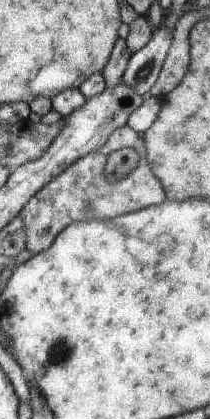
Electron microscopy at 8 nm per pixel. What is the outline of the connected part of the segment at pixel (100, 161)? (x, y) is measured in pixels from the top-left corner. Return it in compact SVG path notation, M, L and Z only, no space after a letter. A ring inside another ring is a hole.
M128 125L121 126L100 150L82 157L39 190L18 214L26 230L26 248L33 255L40 254L47 251L53 245L55 238L73 223L111 219L129 213L131 210L139 210L151 204L157 205L166 200L164 186L156 178L146 158L146 150L147 144L135 130ZM120 149L136 151L138 164L130 174L117 181L111 181L105 172L108 158Z

